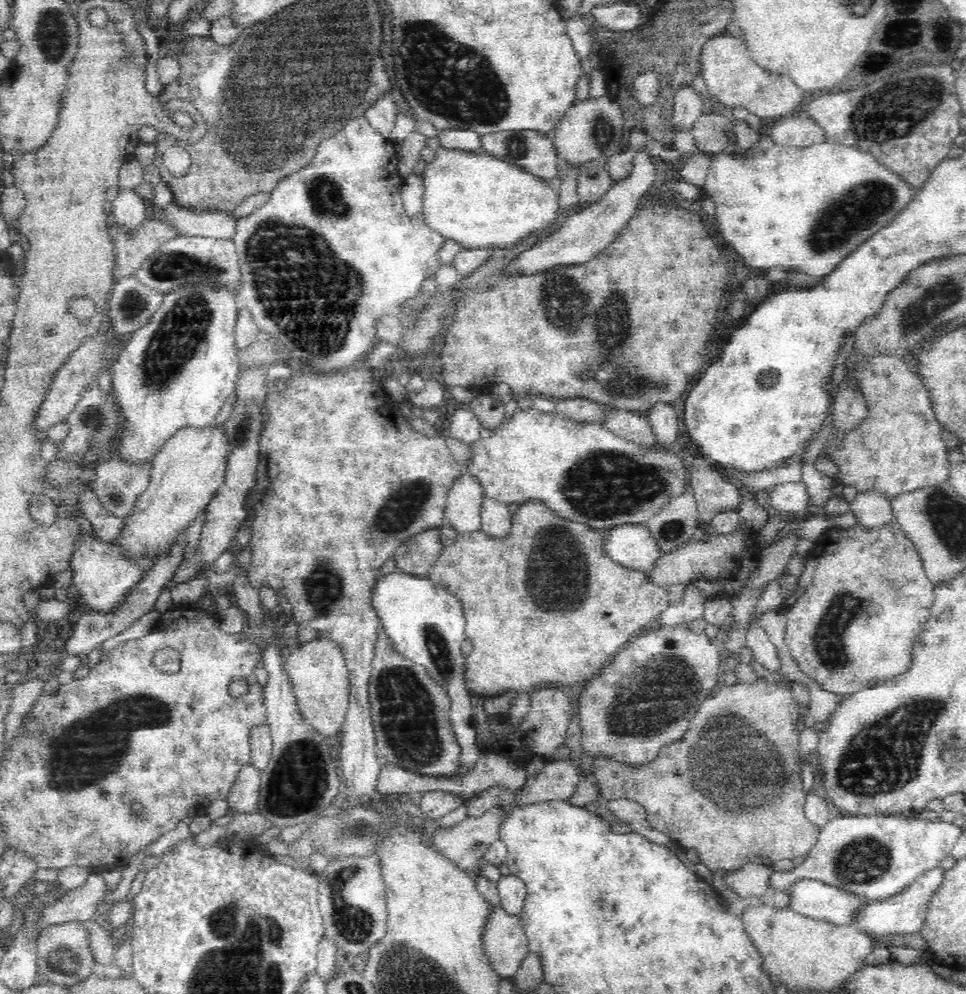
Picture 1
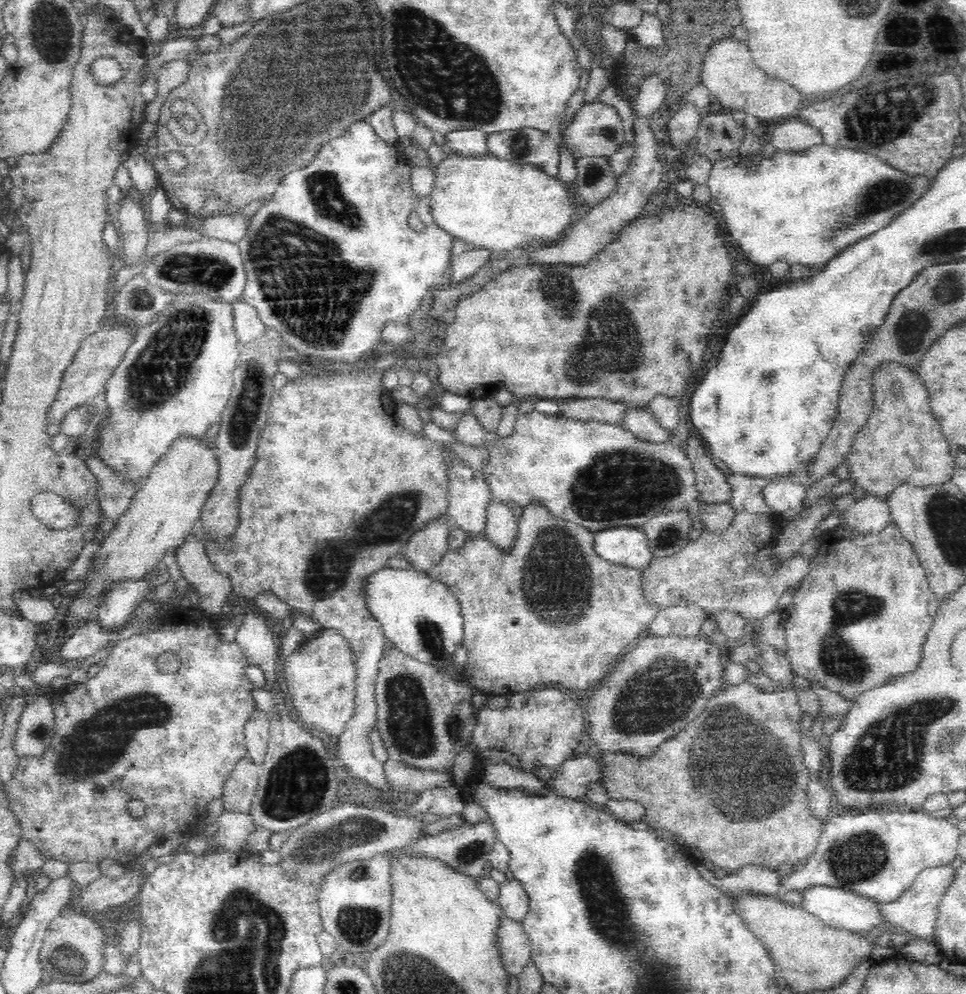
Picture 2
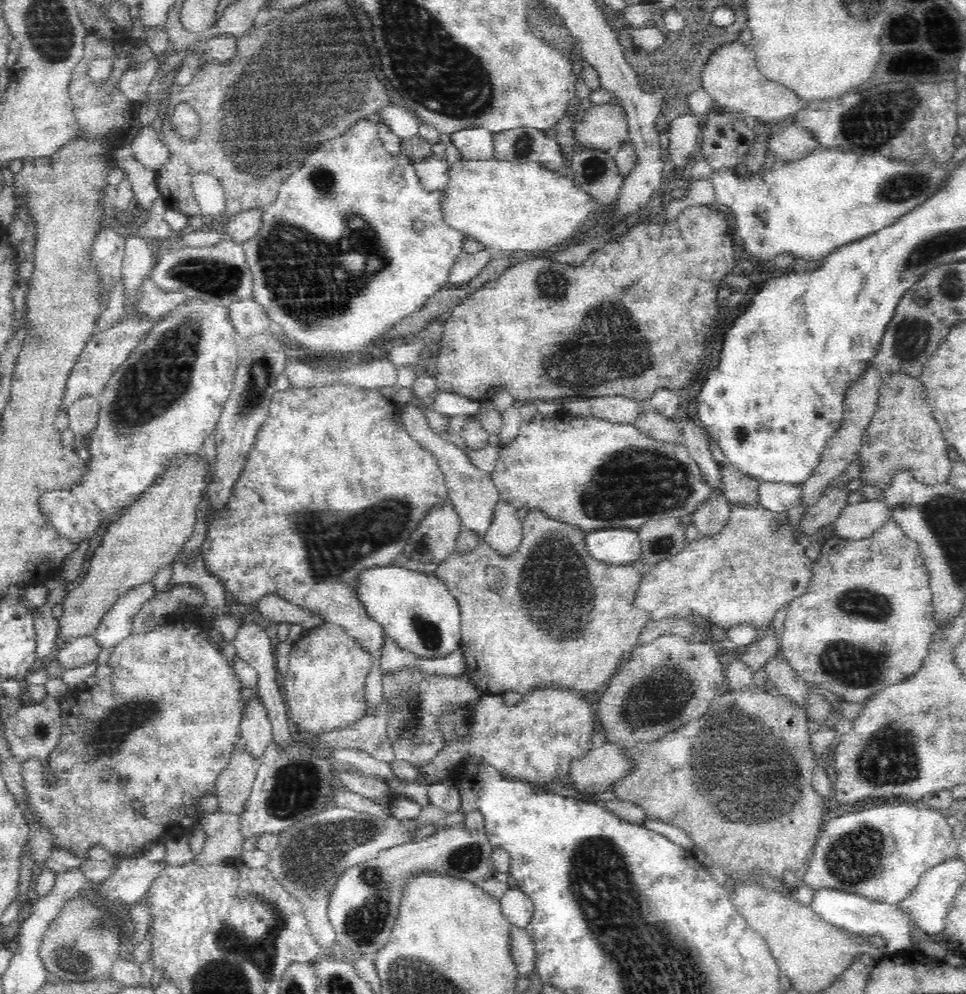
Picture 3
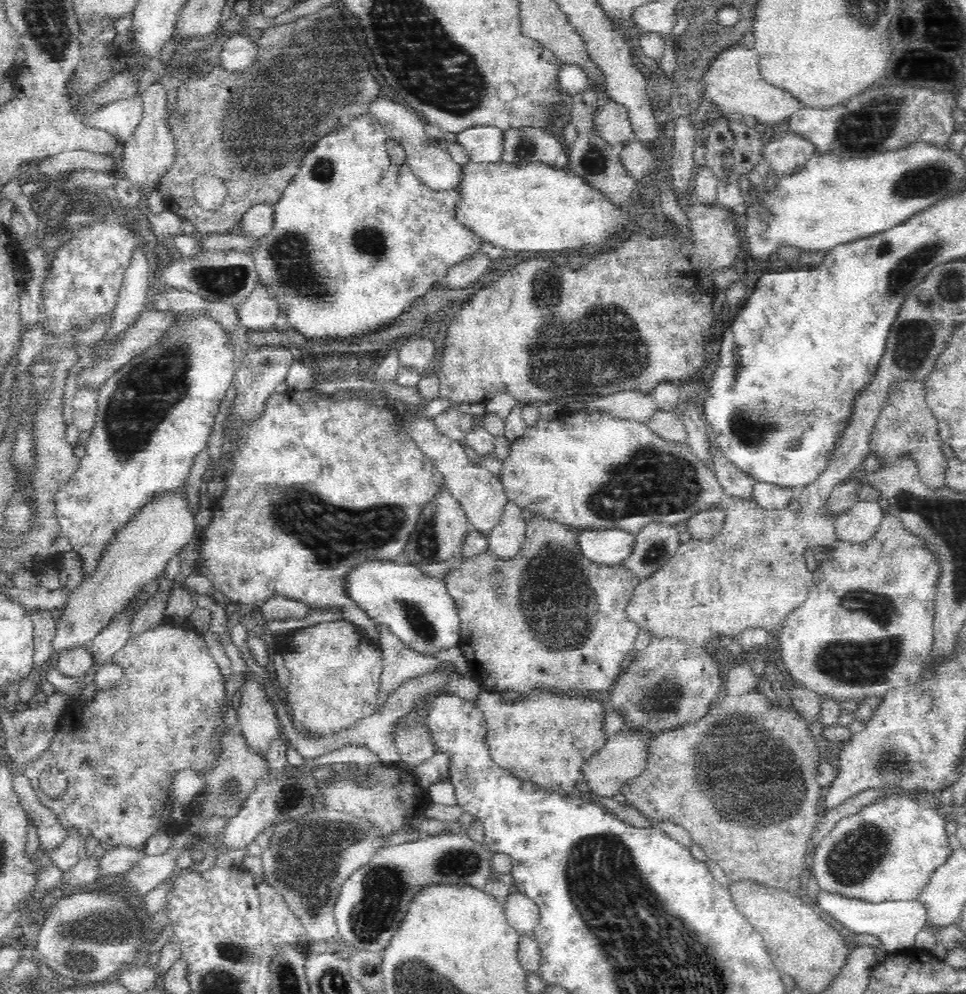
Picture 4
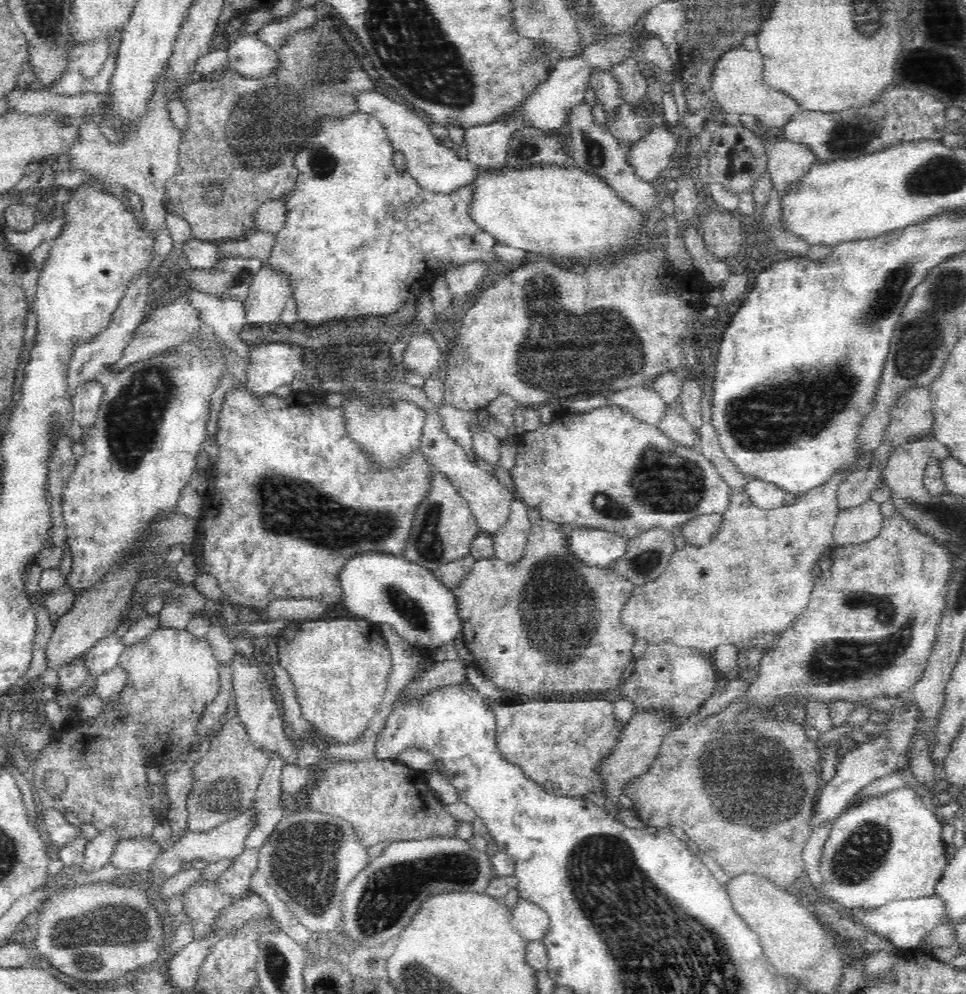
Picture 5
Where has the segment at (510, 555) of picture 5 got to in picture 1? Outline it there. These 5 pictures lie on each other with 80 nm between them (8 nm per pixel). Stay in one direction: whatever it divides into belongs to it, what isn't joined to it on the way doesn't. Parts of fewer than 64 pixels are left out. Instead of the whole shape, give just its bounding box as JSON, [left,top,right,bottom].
[480,497,511,538]

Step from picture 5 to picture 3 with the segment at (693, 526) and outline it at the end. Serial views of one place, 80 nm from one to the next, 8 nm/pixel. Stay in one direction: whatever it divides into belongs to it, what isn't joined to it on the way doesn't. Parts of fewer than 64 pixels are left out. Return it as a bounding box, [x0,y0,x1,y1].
[691,496,731,536]

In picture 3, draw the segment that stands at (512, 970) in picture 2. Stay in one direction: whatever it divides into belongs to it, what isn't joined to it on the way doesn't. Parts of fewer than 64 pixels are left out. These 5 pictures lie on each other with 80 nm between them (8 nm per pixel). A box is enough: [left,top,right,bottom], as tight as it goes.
[509,925,535,977]

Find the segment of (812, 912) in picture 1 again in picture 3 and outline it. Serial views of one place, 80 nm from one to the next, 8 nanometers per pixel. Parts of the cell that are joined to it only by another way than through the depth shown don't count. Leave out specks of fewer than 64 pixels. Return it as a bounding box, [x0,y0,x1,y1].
[809,887,912,955]

